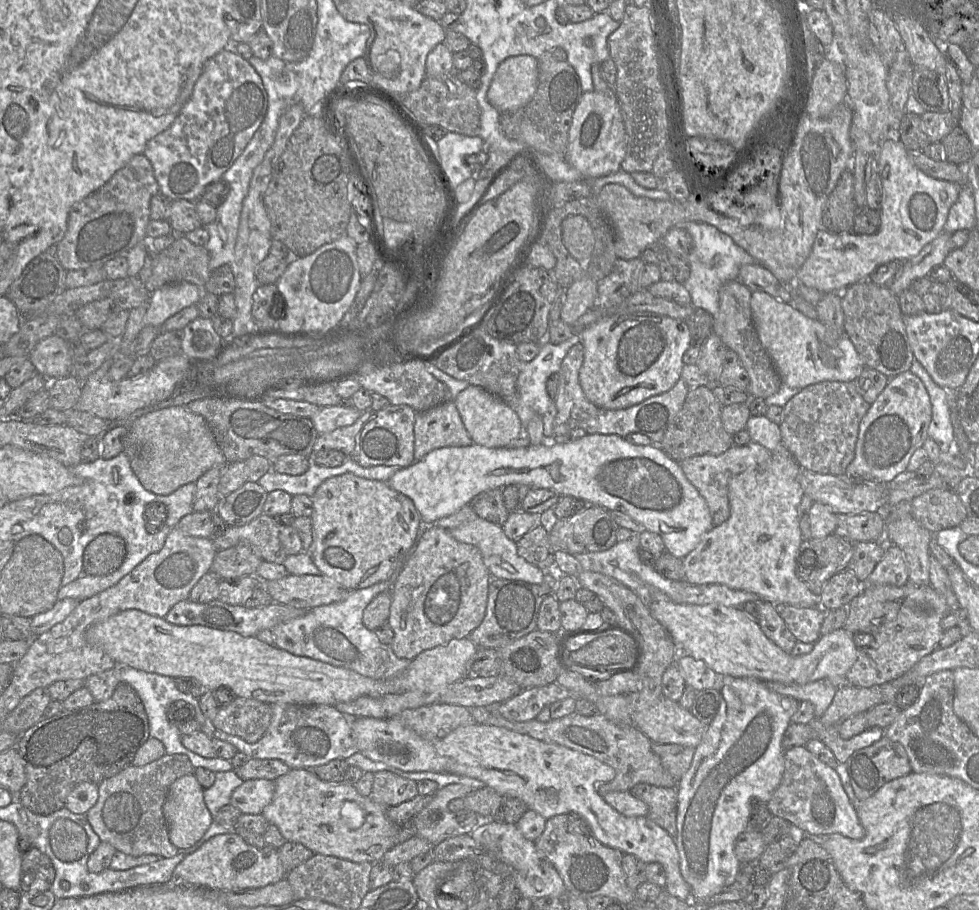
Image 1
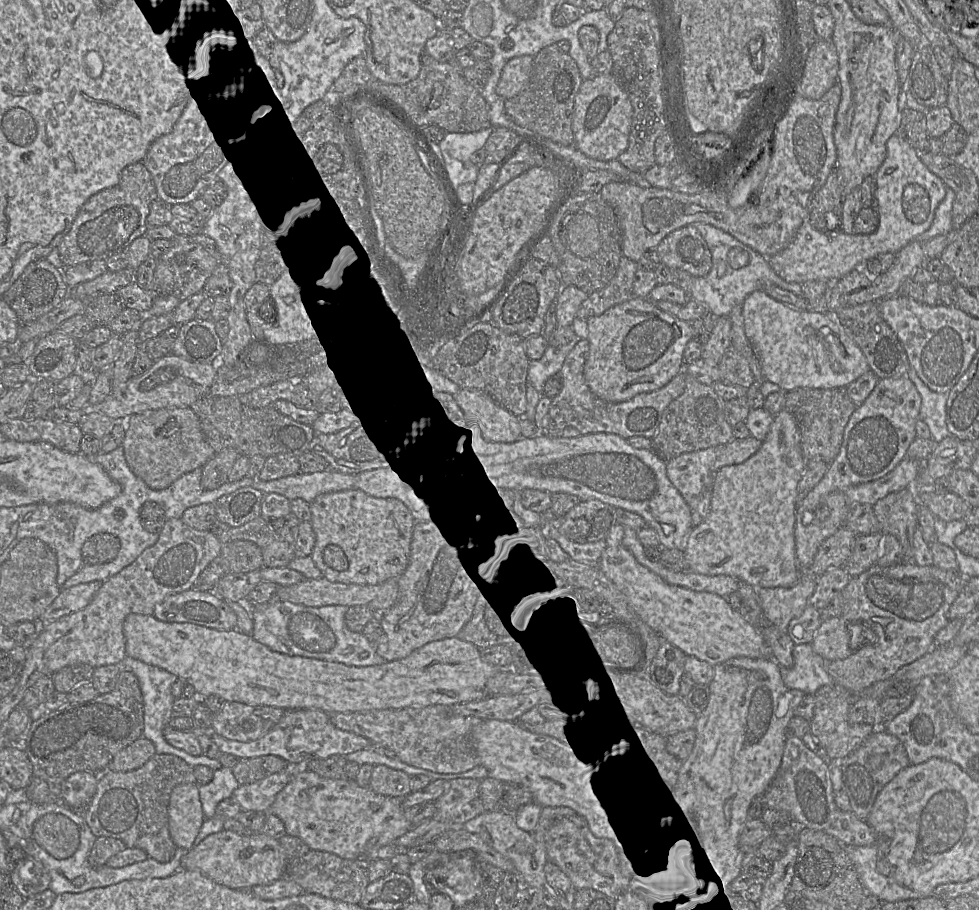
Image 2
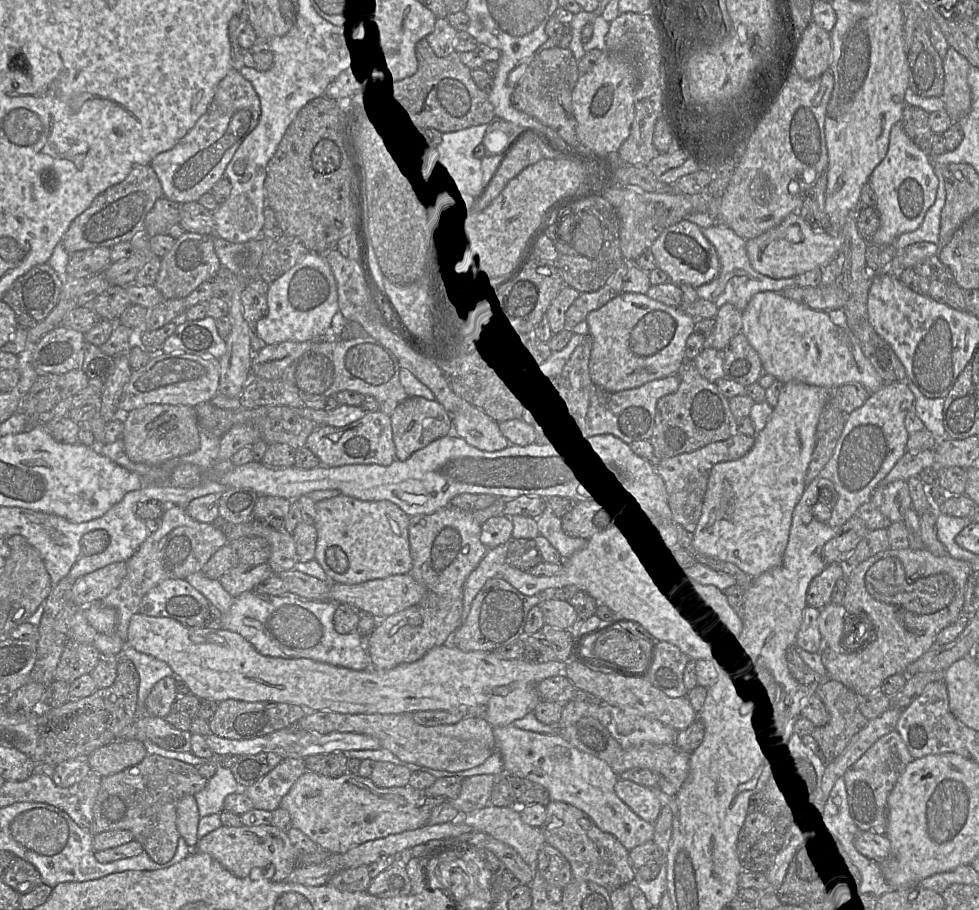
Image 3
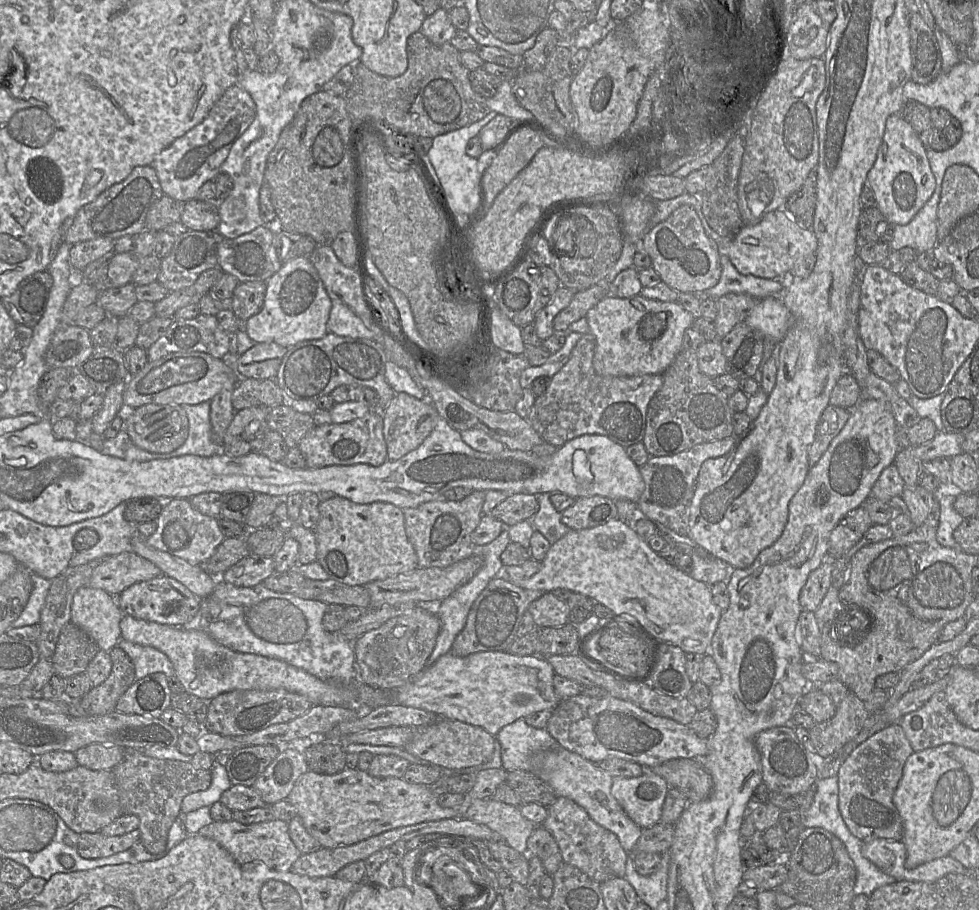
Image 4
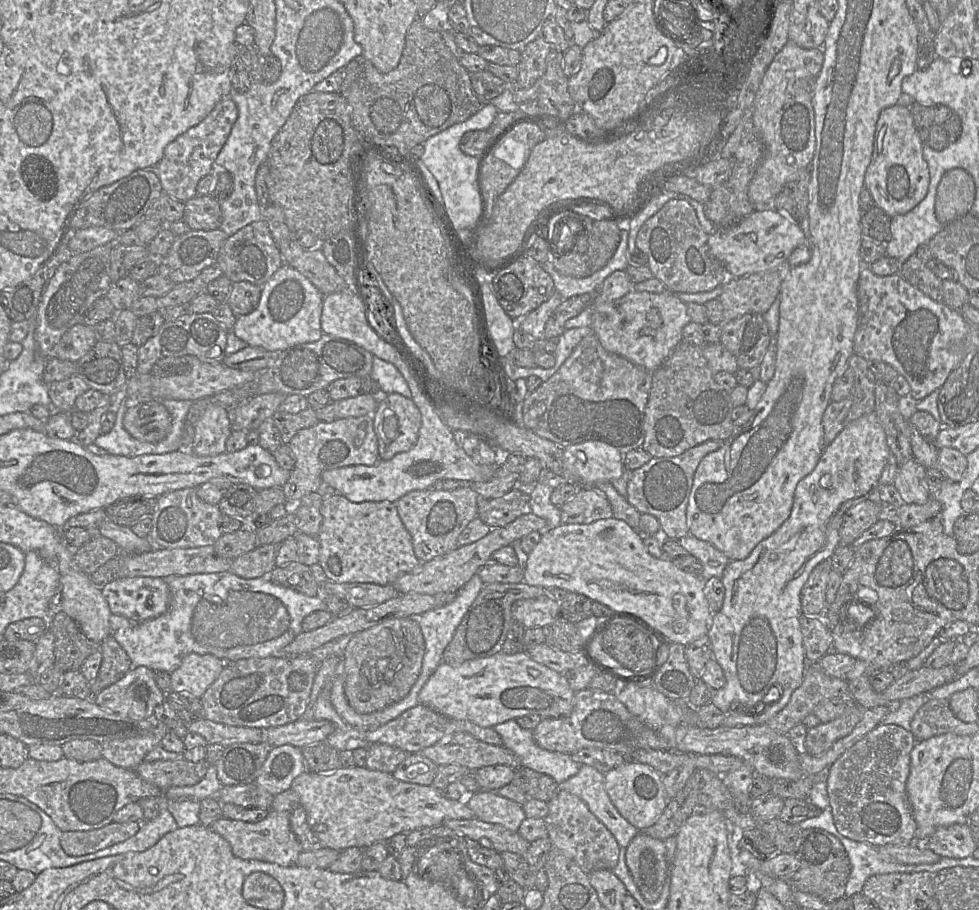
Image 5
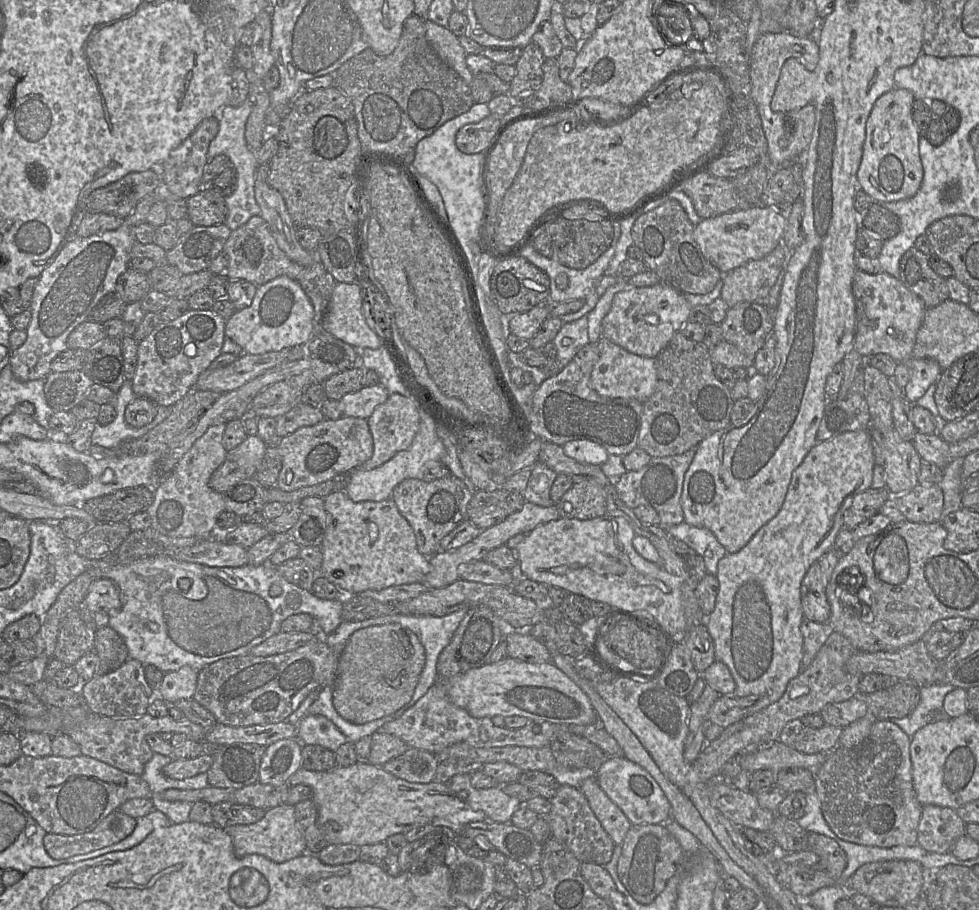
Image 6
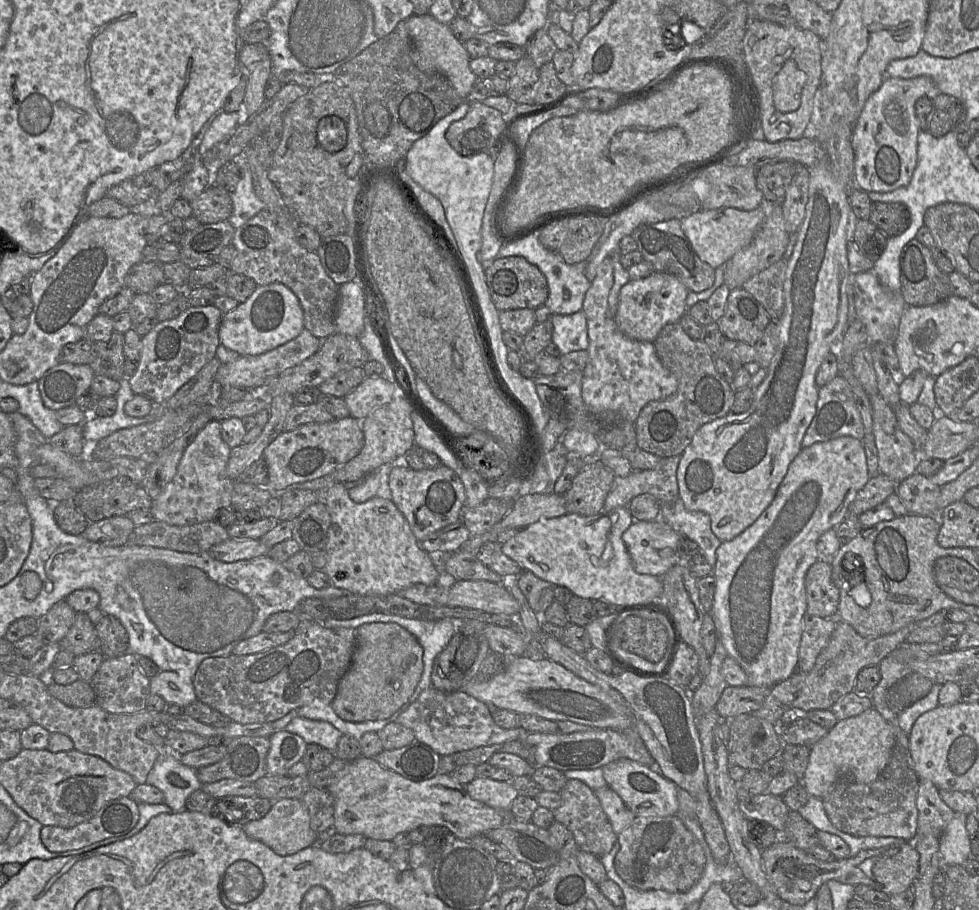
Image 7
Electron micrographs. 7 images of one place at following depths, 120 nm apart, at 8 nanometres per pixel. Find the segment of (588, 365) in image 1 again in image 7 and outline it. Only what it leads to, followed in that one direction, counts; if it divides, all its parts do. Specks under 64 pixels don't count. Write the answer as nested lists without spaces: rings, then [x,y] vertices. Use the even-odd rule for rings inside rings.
[[[655,271],[646,278],[630,280],[620,290],[614,321],[628,338],[653,342],[664,326],[679,322],[687,313],[688,288],[675,276]]]

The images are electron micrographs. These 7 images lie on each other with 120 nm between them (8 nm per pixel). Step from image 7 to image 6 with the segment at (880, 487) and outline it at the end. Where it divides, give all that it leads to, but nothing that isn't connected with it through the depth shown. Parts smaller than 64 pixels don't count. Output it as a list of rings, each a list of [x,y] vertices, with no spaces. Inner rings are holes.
[[[869,488],[856,495],[844,513],[843,528],[853,530],[860,523],[880,512],[887,499],[892,496],[887,488]]]

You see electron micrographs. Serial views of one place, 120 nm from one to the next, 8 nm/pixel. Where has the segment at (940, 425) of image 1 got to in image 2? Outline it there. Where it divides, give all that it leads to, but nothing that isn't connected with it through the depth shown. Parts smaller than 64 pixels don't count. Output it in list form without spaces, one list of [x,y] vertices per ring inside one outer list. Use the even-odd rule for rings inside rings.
[[[911,367],[906,376],[913,382],[921,396],[919,419],[926,423],[932,439],[938,443],[951,435],[946,426],[947,393],[937,393],[930,390]]]

